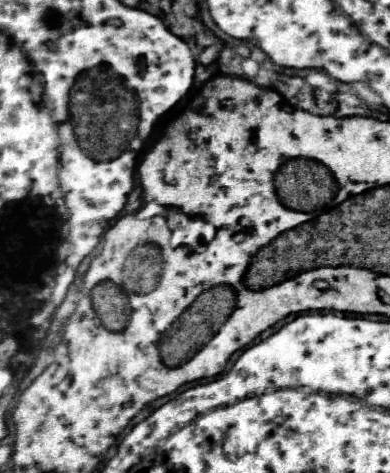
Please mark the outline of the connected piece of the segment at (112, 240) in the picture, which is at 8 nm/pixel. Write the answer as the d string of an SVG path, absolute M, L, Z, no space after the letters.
M125 214L121 216L103 236L103 246L101 252L91 260L91 266L85 274L85 290L91 290L95 284L111 280L115 284L119 284L121 278L121 268L125 258L129 256L129 252L145 242L155 242L159 244L159 240L171 240L171 228L167 226L167 220L163 216L153 216L149 220L139 220L135 214Z

